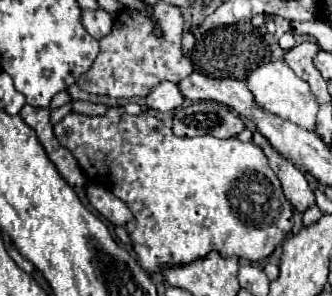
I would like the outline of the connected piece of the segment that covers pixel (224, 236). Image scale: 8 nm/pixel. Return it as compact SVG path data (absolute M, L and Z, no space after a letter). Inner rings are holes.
M110 107L108 113L104 117L88 117L88 115L78 115L78 113L68 113L60 123L54 125L54 133L58 137L58 141L72 151L72 155L78 159L84 175L88 177L90 183L96 183L96 185L104 185L108 187L116 197L120 197L134 213L136 213L136 219L132 223L126 225L132 241L134 241L134 251L138 255L138 261L140 265L146 269L146 271L158 271L166 265L182 265L182 263L190 263L194 259L200 259L204 255L208 255L210 251L220 251L224 257L230 257L230 255L238 255L240 259L248 259L248 261L262 261L266 259L284 239L286 235L292 231L294 227L294 221L292 221L292 203L284 197L282 193L282 187L280 187L280 179L276 177L276 173L268 167L268 159L264 155L264 151L254 145L252 141L250 143L242 143L240 139L236 137L230 137L230 139L216 139L212 135L202 135L202 137L176 137L172 133L170 127L166 127L160 119L156 119L154 115L150 113L142 113L142 115L128 115L124 111L124 107Z

